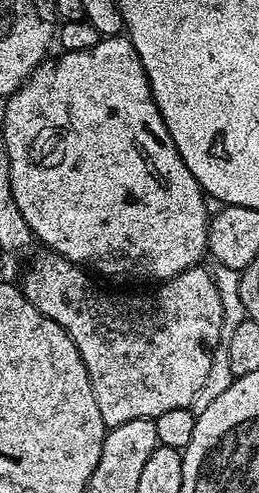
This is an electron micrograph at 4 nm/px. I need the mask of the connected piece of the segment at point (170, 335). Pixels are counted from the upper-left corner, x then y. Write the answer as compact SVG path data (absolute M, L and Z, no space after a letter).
M42 252L27 266L27 271L23 274L23 282L21 281L21 289L36 308L45 316L49 316L49 320L53 320L57 324L61 324L61 328L67 330L67 335L73 340L73 344L77 344L77 352L81 352L81 360L87 369L87 375L91 381L93 388L93 400L97 400L97 409L101 411L101 420L109 428L112 426L120 426L121 424L129 424L129 420L141 420L142 418L150 418L154 420L157 416L161 416L161 412L173 412L173 408L188 408L197 392L201 391L201 386L205 382L205 376L208 375L213 359L211 353L215 350L215 345L220 345L221 334L219 332L223 327L223 314L221 296L215 287L210 269L203 270L202 265L191 266L185 272L181 272L177 276L160 281L159 286L152 294L110 294L107 290L95 286L95 282L90 278L92 275L88 273L82 265L73 263L67 258L63 258L60 254L54 252Z

